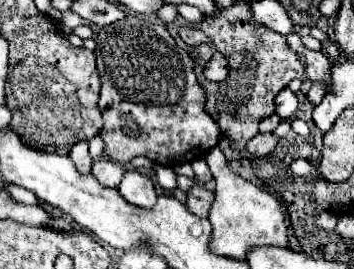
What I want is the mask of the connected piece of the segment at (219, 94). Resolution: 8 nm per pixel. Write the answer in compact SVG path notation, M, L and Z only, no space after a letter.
M257 28L257 52L253 56L229 56L229 74L223 82L209 82L199 78L205 90L205 112L219 124L223 136L231 140L233 150L243 150L247 142L259 132L259 122L275 114L275 96L293 78L303 78L305 62L293 52L285 36L277 36L273 30Z

